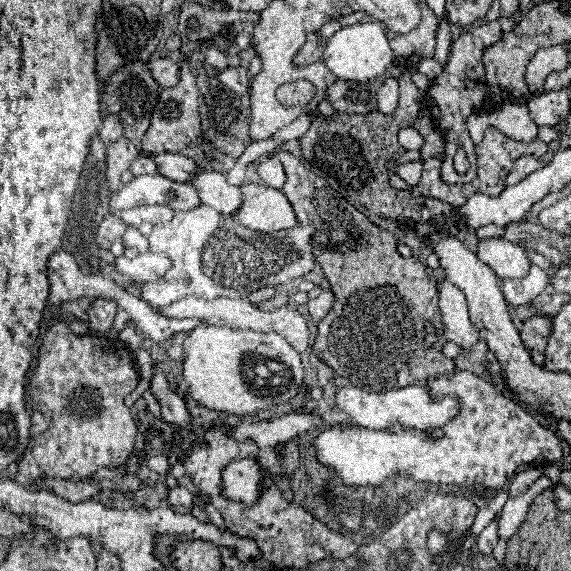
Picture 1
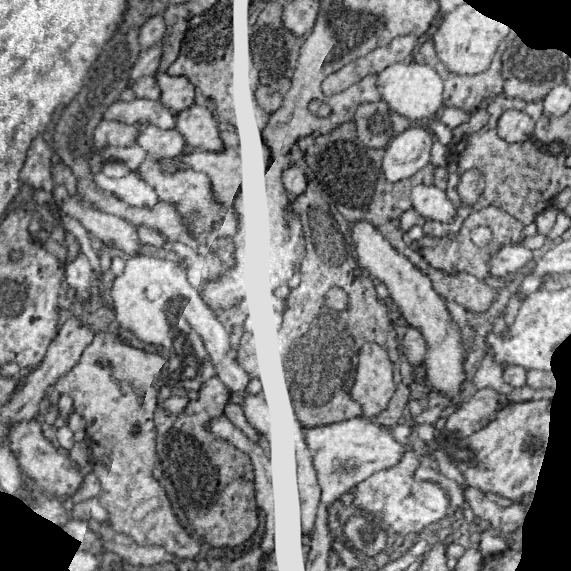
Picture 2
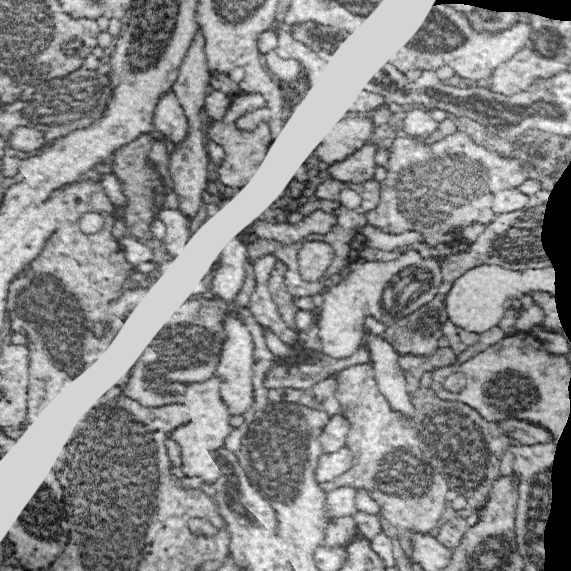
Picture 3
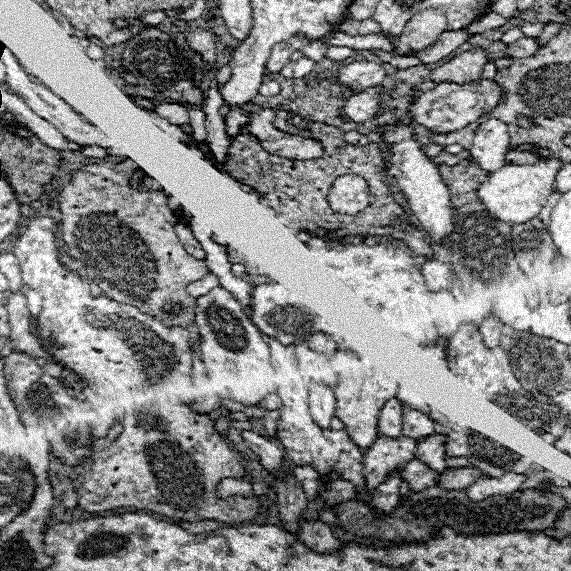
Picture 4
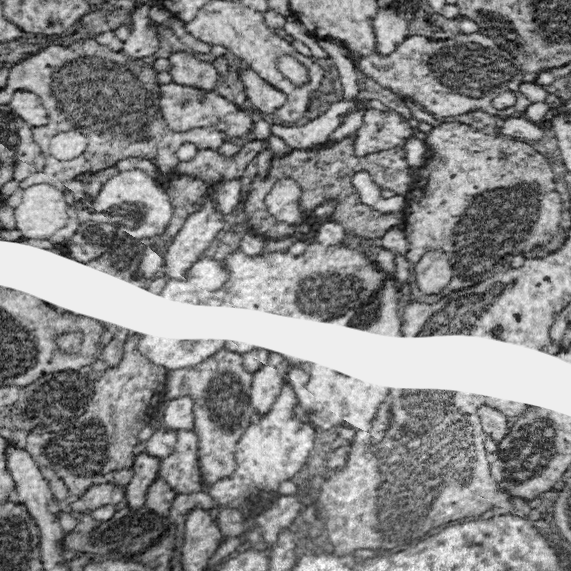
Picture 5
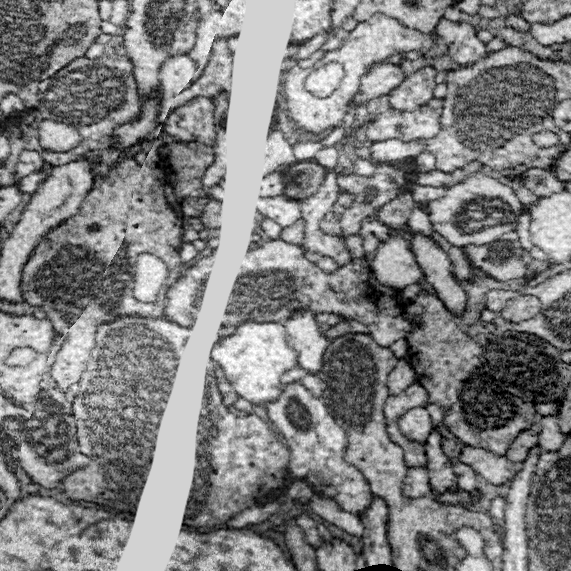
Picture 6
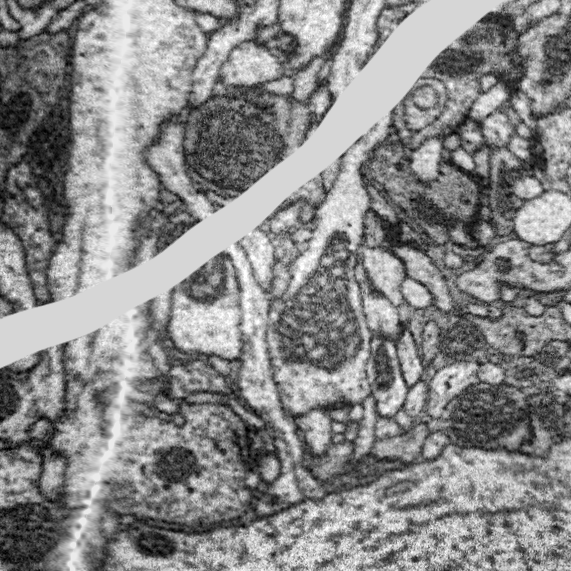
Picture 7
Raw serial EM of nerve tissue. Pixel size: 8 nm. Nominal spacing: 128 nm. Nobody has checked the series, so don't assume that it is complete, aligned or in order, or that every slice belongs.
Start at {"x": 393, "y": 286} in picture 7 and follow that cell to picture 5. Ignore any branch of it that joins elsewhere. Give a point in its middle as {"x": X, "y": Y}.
{"x": 221, "y": 389}

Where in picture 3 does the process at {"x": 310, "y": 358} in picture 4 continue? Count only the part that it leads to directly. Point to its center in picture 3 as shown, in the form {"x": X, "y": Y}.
{"x": 303, "y": 377}

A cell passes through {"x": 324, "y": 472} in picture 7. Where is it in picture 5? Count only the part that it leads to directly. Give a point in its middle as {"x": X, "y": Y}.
{"x": 178, "y": 469}

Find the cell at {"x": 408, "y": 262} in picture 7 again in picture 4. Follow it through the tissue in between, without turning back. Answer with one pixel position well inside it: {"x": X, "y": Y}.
{"x": 295, "y": 195}

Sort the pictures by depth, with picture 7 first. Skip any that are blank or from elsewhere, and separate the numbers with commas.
7, 1, 2, 4, 5, 6, 3

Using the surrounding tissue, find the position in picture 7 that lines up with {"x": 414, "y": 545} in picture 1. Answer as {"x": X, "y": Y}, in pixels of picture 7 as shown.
{"x": 18, "y": 108}

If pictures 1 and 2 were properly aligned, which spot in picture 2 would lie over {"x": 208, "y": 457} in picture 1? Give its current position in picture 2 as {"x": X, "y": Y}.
{"x": 109, "y": 390}

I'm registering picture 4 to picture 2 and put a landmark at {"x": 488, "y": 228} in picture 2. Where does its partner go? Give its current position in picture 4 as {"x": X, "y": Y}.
{"x": 494, "y": 87}

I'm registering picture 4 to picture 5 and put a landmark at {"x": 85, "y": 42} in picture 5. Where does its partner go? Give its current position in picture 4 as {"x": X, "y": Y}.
{"x": 561, "y": 43}

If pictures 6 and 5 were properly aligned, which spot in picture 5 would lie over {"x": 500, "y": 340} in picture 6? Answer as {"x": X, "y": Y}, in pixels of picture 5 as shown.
{"x": 72, "y": 377}

